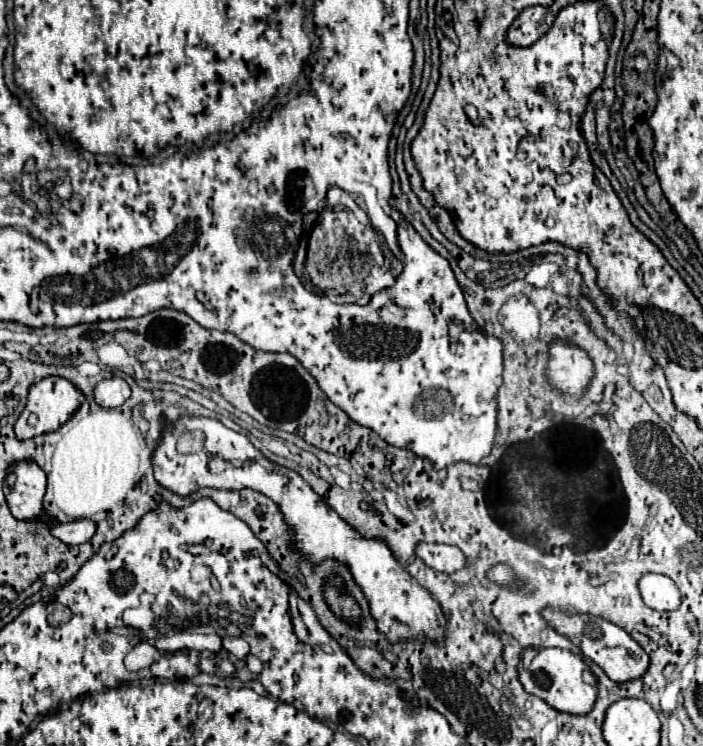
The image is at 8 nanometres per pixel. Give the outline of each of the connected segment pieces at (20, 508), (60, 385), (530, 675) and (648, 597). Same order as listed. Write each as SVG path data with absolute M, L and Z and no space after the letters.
M24 459L13 466L13 472L16 475L14 487L8 487L4 483L3 491L6 495L6 503L16 519L46 519L42 513L42 497L46 491L46 473L36 465L36 461Z
M44 377L44 379L32 383L28 389L26 407L16 421L18 439L30 439L30 437L36 437L40 433L56 431L60 425L64 425L78 411L78 407L82 403L84 403L82 391L64 377Z
M536 649L536 657L528 667L518 663L518 679L522 687L530 693L546 701L550 707L562 713L572 715L584 715L592 711L596 701L596 687L590 687L582 681L582 673L588 665L582 661L582 657L566 651L566 649Z
M648 573L640 579L640 593L644 603L656 611L674 611L680 607L680 591L666 575Z

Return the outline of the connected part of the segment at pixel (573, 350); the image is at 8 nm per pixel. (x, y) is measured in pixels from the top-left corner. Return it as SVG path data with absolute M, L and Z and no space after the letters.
M552 341L548 379L554 389L566 393L572 399L578 399L592 379L592 371L592 359L586 351L564 341Z

